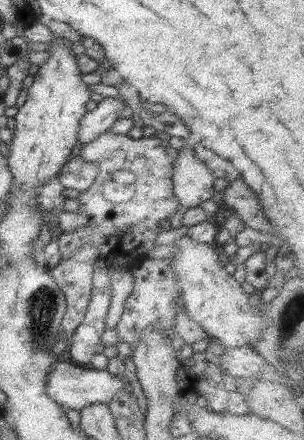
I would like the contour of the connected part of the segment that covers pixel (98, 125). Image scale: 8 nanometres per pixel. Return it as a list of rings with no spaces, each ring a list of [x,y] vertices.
[[[98,98],[93,111],[86,111],[81,119],[77,131],[77,144],[85,144],[97,138],[102,132],[108,131],[115,119],[119,117],[119,109],[125,107],[124,100],[120,98]]]

